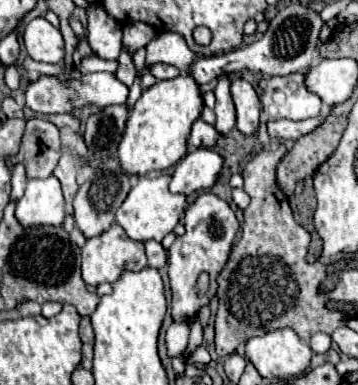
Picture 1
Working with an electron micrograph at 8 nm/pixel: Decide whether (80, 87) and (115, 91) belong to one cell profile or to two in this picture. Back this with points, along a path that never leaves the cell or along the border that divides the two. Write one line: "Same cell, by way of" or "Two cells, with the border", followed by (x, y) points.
Same cell, by way of (89, 92)

